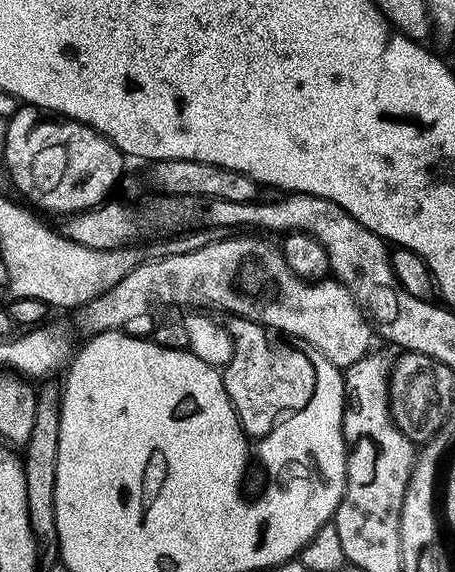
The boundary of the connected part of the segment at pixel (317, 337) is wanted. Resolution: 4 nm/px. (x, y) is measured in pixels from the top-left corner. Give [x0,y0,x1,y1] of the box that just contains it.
[74,234,373,369]

